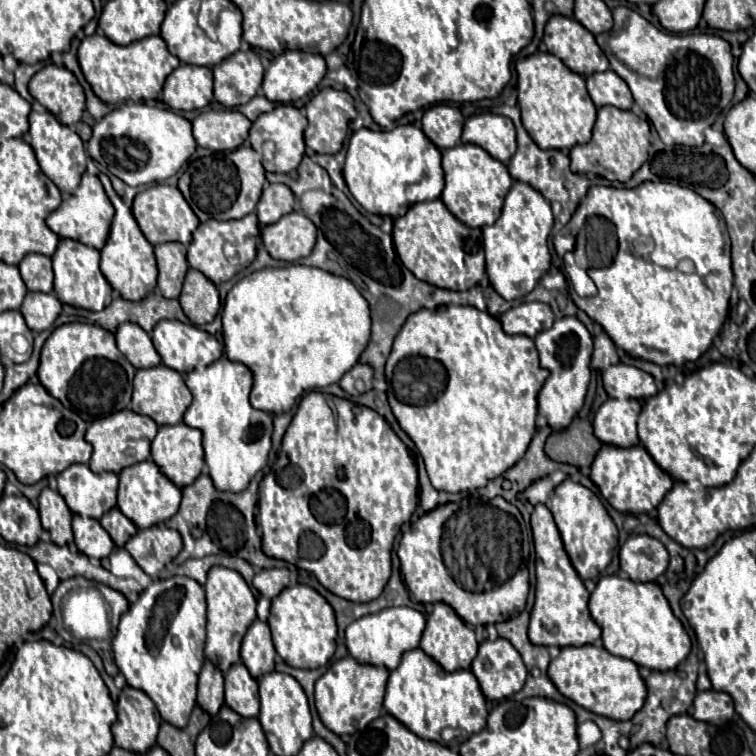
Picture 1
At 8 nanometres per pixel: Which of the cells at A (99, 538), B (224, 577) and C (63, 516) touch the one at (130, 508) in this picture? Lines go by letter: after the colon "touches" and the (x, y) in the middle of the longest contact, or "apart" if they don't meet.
A: apart
B: apart
C: apart

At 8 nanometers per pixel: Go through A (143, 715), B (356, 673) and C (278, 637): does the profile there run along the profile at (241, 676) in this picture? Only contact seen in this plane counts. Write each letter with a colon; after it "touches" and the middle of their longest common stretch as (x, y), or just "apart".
A: apart
B: apart
C: apart

